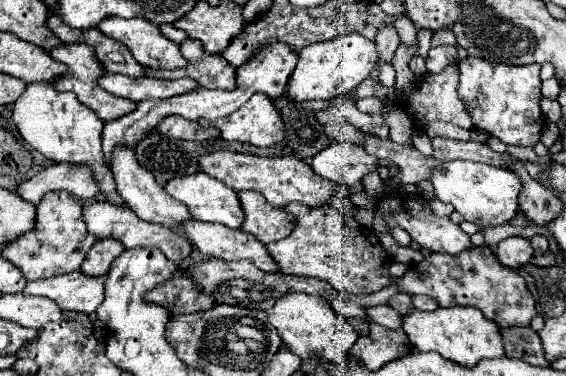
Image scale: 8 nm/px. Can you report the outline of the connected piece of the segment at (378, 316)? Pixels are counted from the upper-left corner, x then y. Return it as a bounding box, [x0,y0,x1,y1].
[367,306,403,330]

